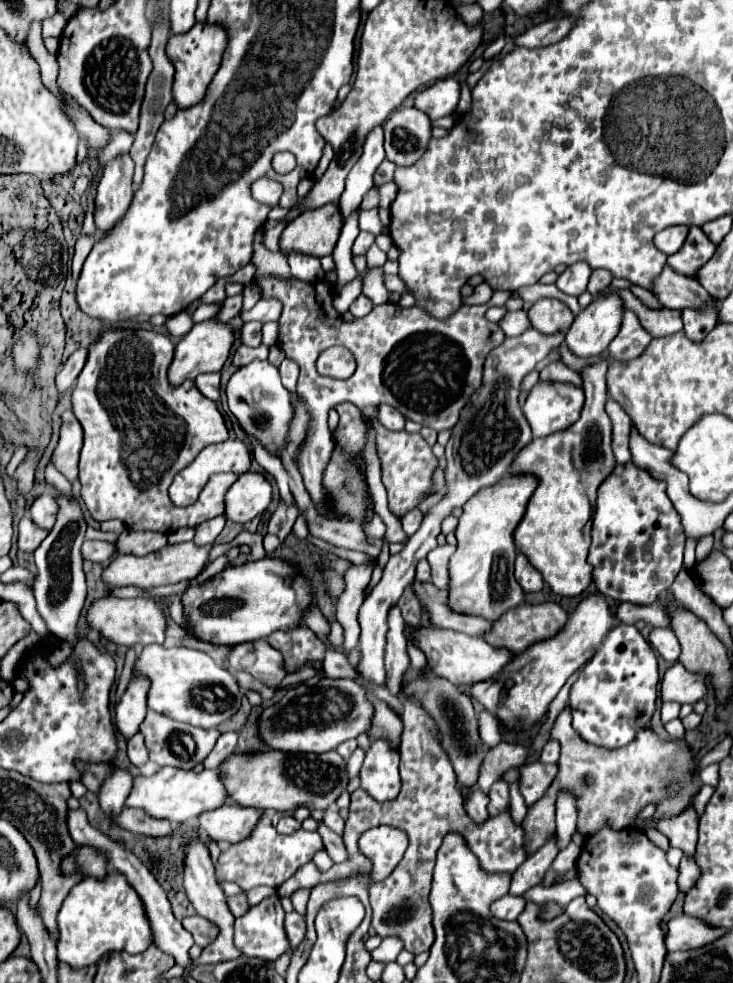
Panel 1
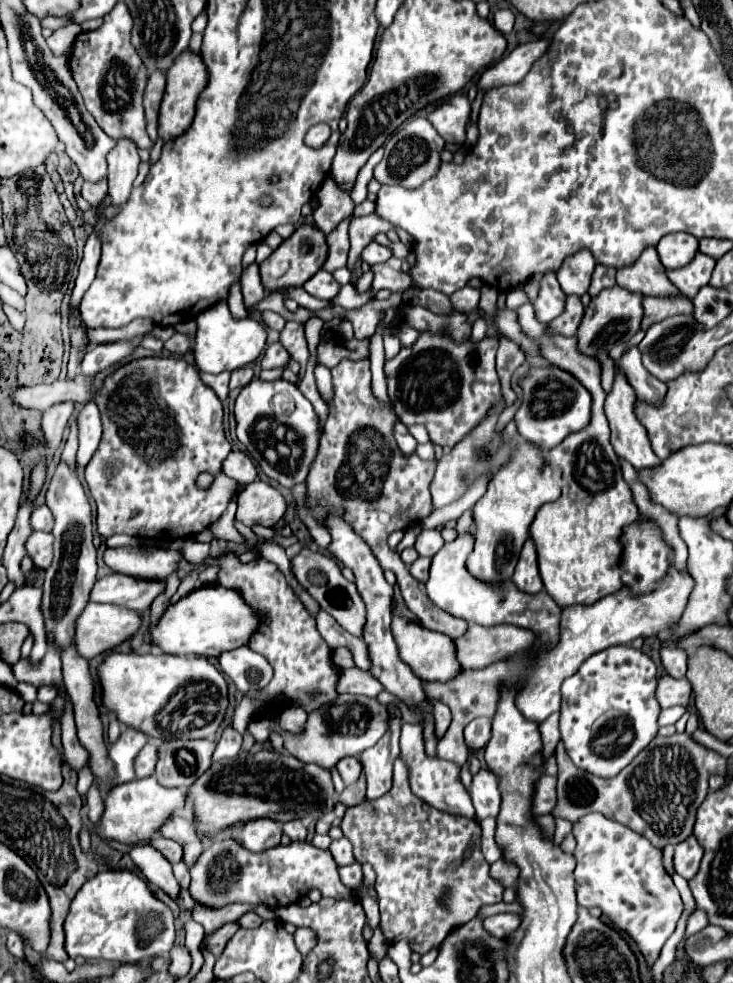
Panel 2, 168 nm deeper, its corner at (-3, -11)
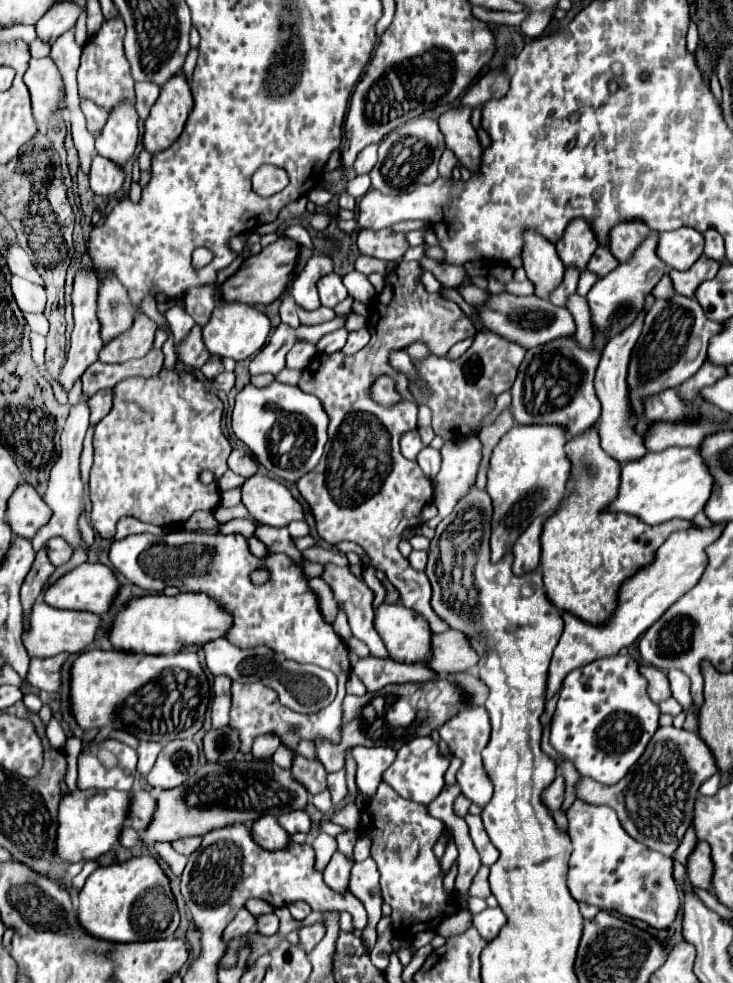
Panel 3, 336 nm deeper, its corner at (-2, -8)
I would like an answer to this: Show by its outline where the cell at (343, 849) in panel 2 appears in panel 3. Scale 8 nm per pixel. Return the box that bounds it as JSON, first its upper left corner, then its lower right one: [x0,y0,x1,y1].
[324,851,352,891]

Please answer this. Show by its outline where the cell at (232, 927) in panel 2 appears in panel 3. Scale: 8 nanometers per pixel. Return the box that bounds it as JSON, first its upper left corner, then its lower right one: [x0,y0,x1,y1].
[222,907,256,943]

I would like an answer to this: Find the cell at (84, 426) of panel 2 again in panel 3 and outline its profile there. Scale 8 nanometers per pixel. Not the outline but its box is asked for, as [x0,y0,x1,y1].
[88,389,112,427]

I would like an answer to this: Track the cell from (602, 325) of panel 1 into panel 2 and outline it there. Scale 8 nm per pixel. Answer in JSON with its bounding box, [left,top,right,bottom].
[577,284,643,356]

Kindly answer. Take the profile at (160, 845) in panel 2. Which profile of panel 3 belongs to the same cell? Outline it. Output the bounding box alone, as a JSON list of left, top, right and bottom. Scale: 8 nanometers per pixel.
[172,837,200,855]

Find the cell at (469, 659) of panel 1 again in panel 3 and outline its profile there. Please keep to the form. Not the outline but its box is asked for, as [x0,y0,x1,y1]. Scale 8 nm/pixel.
[374,603,432,665]

